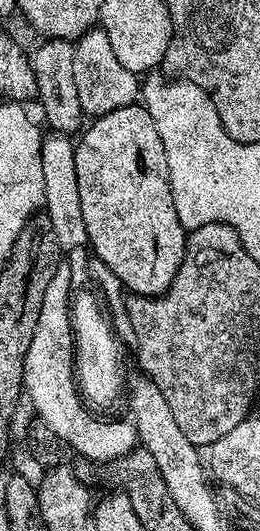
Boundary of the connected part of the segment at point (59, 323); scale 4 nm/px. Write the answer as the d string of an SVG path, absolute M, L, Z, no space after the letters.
M61 264L54 272L54 280L46 288L46 296L42 296L42 312L38 316L38 328L34 328L34 340L30 340L30 348L26 352L24 368L24 394L32 401L36 409L35 417L41 422L50 424L60 438L61 443L73 446L80 453L81 459L93 464L112 463L115 458L129 454L137 449L138 435L132 422L125 425L106 425L91 421L76 406L72 397L72 387L69 381L74 336L70 332L70 305L68 293L74 289L72 274L67 265Z

